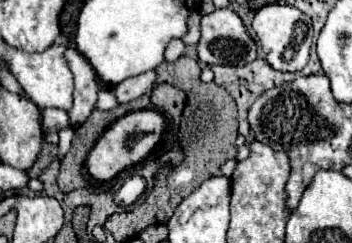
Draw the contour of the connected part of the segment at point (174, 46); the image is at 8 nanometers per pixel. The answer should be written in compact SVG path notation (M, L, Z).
M170 40L170 44L166 46L166 52L164 52L166 62L178 60L182 54L184 54L184 42L182 40Z

